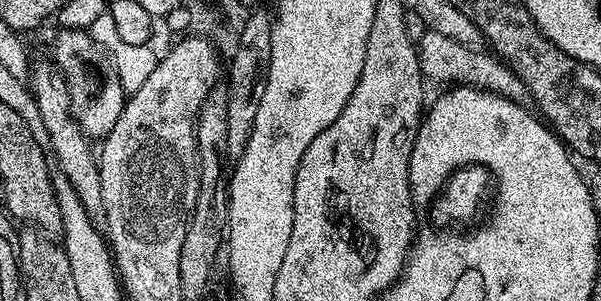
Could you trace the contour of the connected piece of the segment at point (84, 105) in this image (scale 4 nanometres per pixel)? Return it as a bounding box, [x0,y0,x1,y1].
[52,29,128,140]

